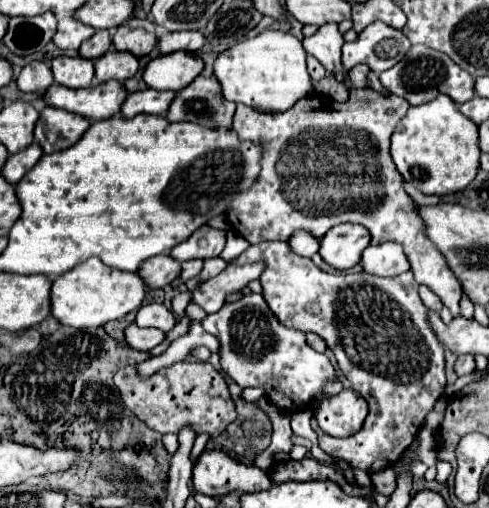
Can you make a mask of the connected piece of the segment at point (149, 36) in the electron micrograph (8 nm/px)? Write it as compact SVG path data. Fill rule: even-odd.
M131 19L129 23L123 23L113 35L113 47L117 51L129 51L135 57L149 55L157 47L157 41L159 37L153 23L141 19Z

